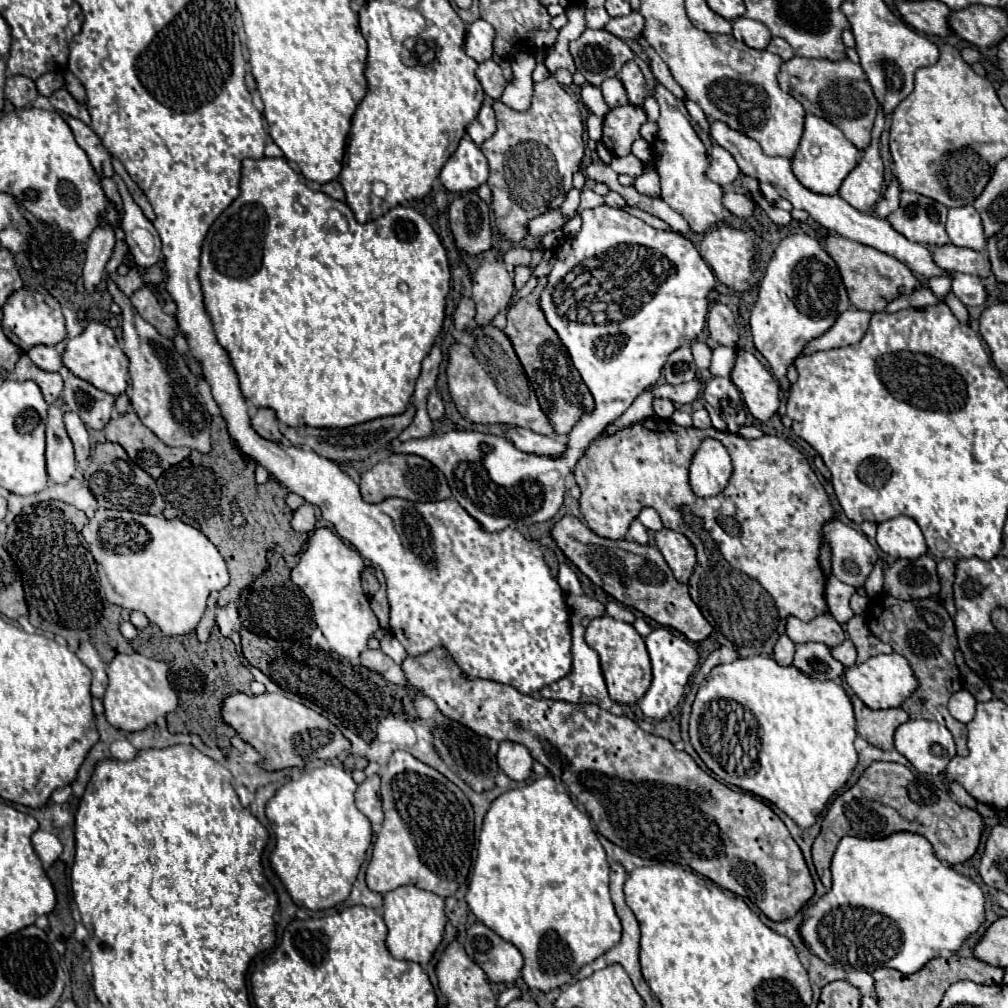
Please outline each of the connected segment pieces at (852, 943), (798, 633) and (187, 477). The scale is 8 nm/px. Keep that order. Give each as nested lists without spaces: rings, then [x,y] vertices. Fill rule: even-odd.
[[[899,831],[899,833],[891,833],[889,837],[883,837],[883,839],[859,839],[859,837],[843,837],[837,845],[837,851],[833,855],[833,861],[831,861],[831,875],[833,875],[833,885],[831,889],[811,907],[803,909],[803,923],[801,923],[801,937],[803,941],[807,943],[807,947],[819,957],[823,959],[825,963],[829,965],[835,965],[835,967],[843,967],[845,971],[855,971],[855,969],[863,969],[867,973],[873,973],[875,969],[879,967],[891,967],[891,969],[897,969],[905,975],[909,973],[915,973],[919,971],[929,959],[937,957],[941,951],[957,951],[963,943],[963,939],[967,935],[971,935],[973,931],[977,931],[977,927],[981,925],[983,921],[983,913],[985,913],[985,897],[983,897],[983,891],[971,881],[971,879],[965,879],[961,873],[957,873],[955,869],[943,865],[933,849],[931,849],[931,843],[923,837],[923,835],[917,835],[917,833],[907,833],[907,831]]]
[[[829,613],[815,617],[807,623],[799,621],[797,617],[789,617],[787,635],[795,643],[825,643],[827,647],[837,647],[845,641],[845,631]]]
[[[215,415],[213,417],[213,449],[207,455],[201,455],[197,451],[193,451],[183,463],[167,469],[159,479],[159,491],[165,499],[165,509],[163,515],[167,519],[181,519],[183,523],[189,523],[191,527],[197,527],[205,537],[211,539],[211,543],[217,545],[219,553],[223,555],[227,567],[229,567],[229,575],[231,575],[231,583],[219,591],[219,599],[217,605],[219,607],[227,607],[229,603],[235,603],[239,599],[239,593],[255,579],[263,573],[261,567],[261,555],[263,551],[267,551],[267,547],[271,543],[281,545],[283,551],[295,555],[301,553],[305,541],[307,541],[307,533],[295,533],[291,527],[291,509],[285,503],[287,491],[275,483],[269,481],[267,485],[257,485],[255,477],[253,477],[253,461],[249,457],[245,457],[229,439],[223,417]],[[231,503],[237,503],[243,517],[247,517],[247,525],[239,525],[235,527],[231,523]]]

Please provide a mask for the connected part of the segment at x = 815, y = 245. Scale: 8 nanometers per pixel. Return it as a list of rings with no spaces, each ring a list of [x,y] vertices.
[[[791,235],[779,243],[767,263],[759,295],[751,311],[751,335],[755,349],[767,359],[773,377],[779,381],[783,399],[789,399],[787,367],[801,355],[803,347],[821,337],[835,319],[849,309],[849,297],[835,261],[825,253],[819,239],[809,235]]]

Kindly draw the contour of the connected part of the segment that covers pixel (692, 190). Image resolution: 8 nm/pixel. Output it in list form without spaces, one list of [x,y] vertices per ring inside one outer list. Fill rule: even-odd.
[[[663,85],[655,87],[655,99],[661,107],[661,117],[657,121],[659,133],[651,145],[655,167],[661,175],[661,199],[687,219],[695,233],[705,233],[707,229],[729,221],[731,213],[723,207],[723,187],[707,179],[707,149],[697,137],[691,123],[677,107],[677,99]]]

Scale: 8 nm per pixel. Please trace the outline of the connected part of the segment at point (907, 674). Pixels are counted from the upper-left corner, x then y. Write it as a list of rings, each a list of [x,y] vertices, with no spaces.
[[[899,653],[869,657],[865,663],[849,667],[845,671],[845,679],[847,679],[847,685],[857,693],[857,697],[875,711],[887,709],[887,707],[899,707],[905,699],[909,699],[915,693],[915,687],[919,687],[919,679],[915,679],[911,665]]]

